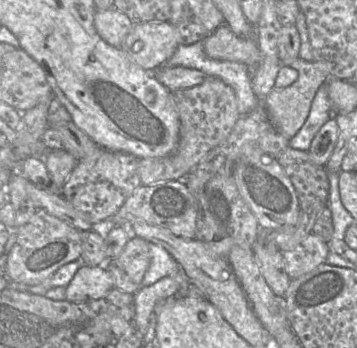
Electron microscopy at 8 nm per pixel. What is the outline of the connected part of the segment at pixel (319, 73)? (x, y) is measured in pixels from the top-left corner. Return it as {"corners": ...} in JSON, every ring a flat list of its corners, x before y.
{"corners":[[300,57,286,65,298,71,298,79,288,87,273,88,262,101,277,131,290,141,307,119,315,94,330,79,330,73,323,63,307,62]]}

